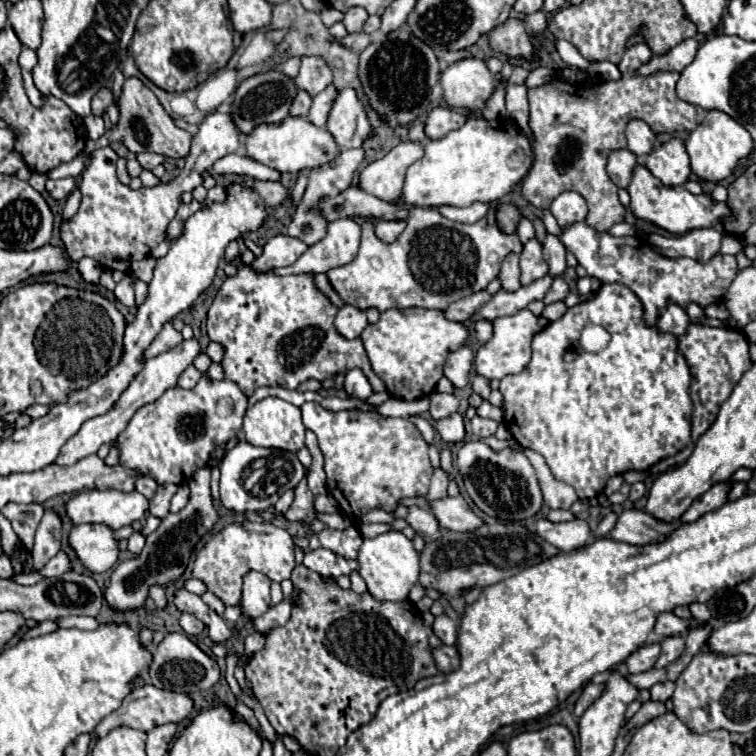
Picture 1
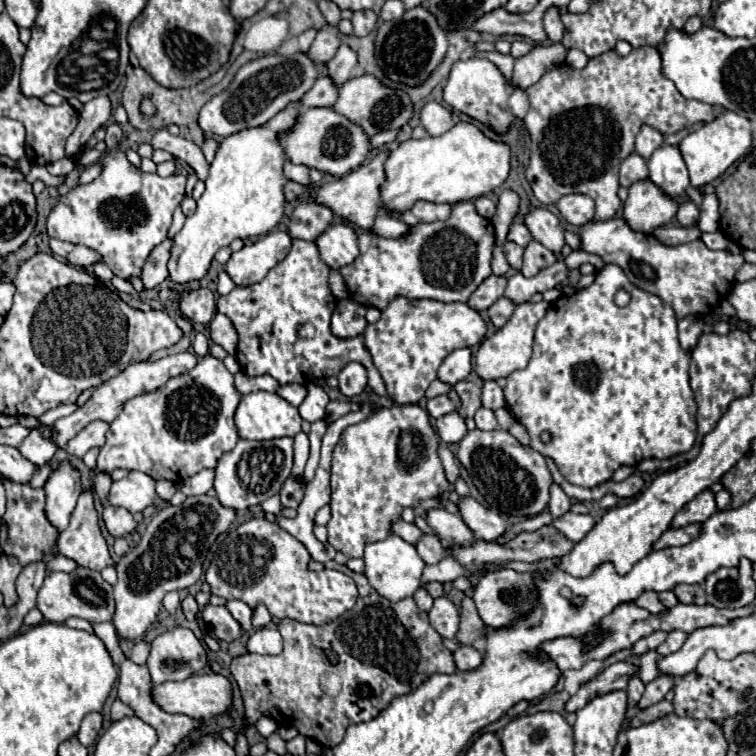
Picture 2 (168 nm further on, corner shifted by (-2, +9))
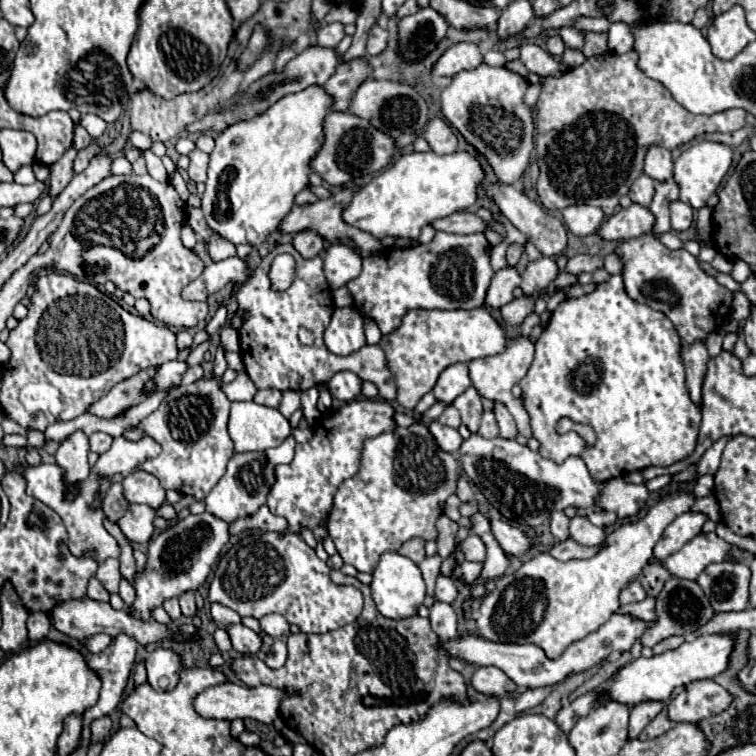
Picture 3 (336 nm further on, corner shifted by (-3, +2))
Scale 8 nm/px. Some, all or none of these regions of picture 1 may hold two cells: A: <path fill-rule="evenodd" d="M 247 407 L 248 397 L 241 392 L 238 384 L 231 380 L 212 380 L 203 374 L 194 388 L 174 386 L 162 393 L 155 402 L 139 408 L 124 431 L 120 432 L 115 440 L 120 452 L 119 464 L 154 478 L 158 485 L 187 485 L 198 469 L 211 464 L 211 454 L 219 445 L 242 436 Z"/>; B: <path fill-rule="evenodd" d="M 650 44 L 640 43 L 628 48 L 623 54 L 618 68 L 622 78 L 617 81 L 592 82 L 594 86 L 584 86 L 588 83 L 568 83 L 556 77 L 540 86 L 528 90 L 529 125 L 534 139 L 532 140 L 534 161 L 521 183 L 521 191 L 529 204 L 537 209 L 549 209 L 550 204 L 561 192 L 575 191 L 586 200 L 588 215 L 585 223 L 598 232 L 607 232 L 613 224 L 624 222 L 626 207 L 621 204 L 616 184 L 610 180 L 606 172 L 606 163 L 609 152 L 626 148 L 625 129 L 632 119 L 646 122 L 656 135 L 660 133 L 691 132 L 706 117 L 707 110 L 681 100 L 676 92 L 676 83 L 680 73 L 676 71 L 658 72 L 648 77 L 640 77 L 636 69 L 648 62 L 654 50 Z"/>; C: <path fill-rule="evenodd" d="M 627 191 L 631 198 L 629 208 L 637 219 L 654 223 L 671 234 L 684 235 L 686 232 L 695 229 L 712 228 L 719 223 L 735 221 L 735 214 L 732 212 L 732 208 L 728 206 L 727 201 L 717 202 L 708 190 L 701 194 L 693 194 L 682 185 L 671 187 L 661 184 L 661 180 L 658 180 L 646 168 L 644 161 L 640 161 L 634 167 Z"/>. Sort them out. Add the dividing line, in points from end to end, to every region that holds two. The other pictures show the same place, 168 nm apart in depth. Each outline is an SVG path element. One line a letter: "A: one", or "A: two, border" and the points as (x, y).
A: one
B: one
C: one

